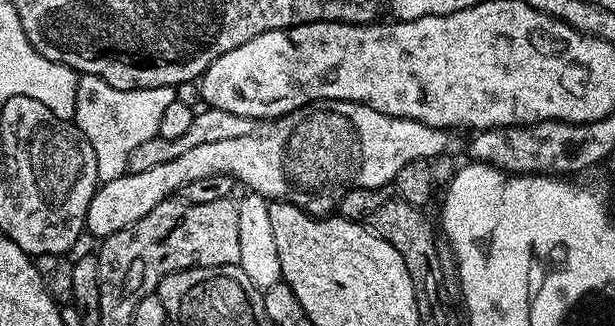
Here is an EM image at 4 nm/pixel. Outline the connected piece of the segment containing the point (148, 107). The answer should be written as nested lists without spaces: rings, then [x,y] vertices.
[[[80,75],[77,78],[76,95],[75,95],[75,113],[73,122],[80,130],[80,134],[87,140],[95,153],[97,163],[97,177],[99,182],[114,180],[127,172],[128,158],[130,153],[148,141],[157,136],[157,129],[162,119],[163,110],[171,105],[178,97],[177,90],[173,87],[151,87],[150,89],[140,90],[120,90],[114,89],[100,77],[93,75]]]

